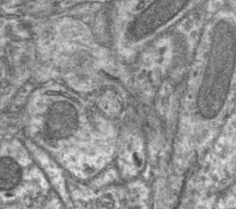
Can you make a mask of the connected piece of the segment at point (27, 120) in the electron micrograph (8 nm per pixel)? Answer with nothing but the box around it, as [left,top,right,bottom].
[23,82,118,182]

